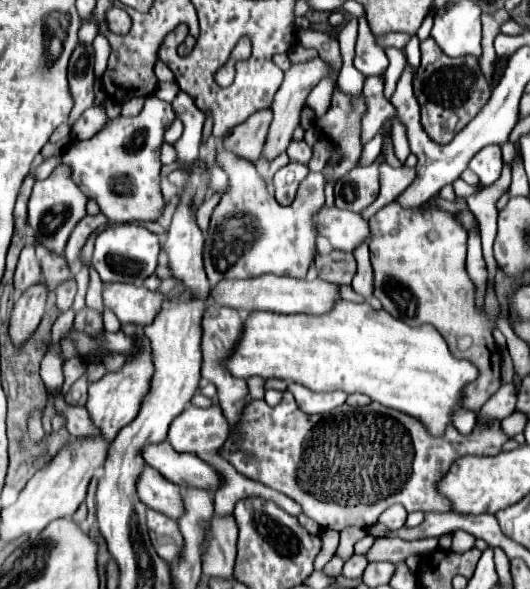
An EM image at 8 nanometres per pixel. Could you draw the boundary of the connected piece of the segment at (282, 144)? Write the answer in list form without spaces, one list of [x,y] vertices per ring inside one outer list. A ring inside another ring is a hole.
[[[319,56],[303,62],[303,64],[293,64],[287,72],[285,72],[285,80],[281,84],[281,88],[277,90],[275,94],[275,100],[273,100],[273,122],[271,122],[271,128],[269,128],[269,134],[267,134],[267,142],[265,142],[265,148],[263,148],[263,154],[267,160],[273,160],[277,158],[279,154],[283,154],[287,150],[287,144],[291,142],[293,138],[293,130],[299,126],[299,116],[301,116],[301,110],[305,106],[305,98],[307,94],[311,92],[311,88],[315,84],[319,84],[319,80],[323,76],[329,76],[331,74],[331,66],[321,60]]]

